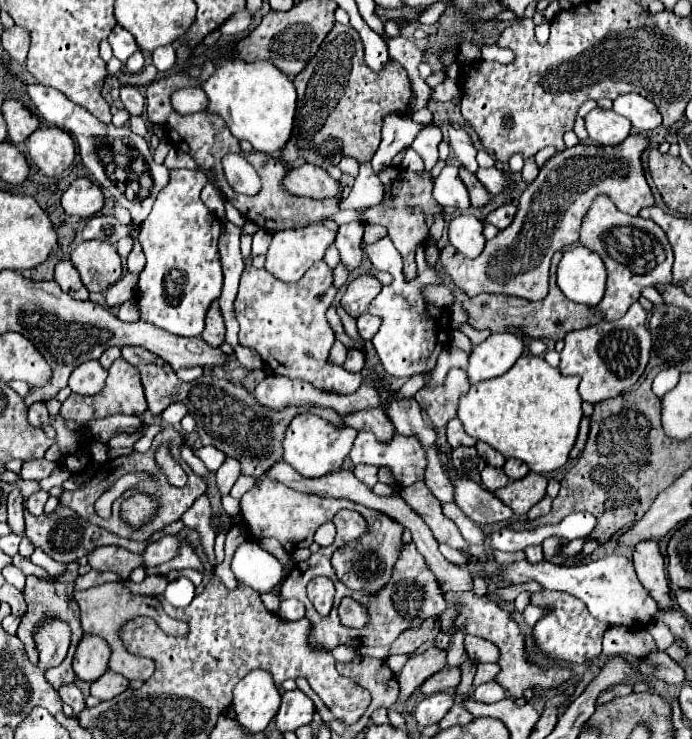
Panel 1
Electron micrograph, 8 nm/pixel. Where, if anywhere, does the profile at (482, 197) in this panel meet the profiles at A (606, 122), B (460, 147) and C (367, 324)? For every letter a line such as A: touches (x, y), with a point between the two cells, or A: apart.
A: apart
B: touches (468, 169)
C: apart

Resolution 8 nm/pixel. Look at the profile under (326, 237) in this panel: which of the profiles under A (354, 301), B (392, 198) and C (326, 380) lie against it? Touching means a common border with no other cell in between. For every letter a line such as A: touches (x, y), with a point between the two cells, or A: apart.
A: apart
B: apart
C: touches (290, 282)

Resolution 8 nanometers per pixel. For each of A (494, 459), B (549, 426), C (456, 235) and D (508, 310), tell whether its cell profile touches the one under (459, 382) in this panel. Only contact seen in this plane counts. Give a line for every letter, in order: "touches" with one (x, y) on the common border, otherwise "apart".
A: apart
B: touches (459, 398)
C: apart
D: apart

